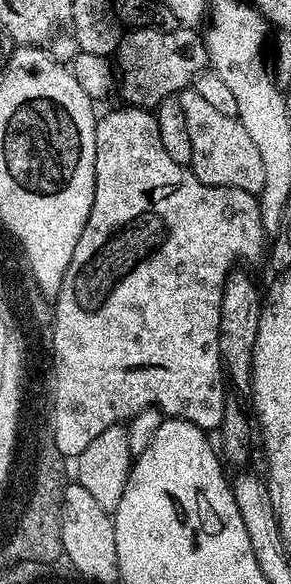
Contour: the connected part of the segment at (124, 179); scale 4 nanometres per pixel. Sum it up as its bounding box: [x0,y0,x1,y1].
[52,106,267,457]

